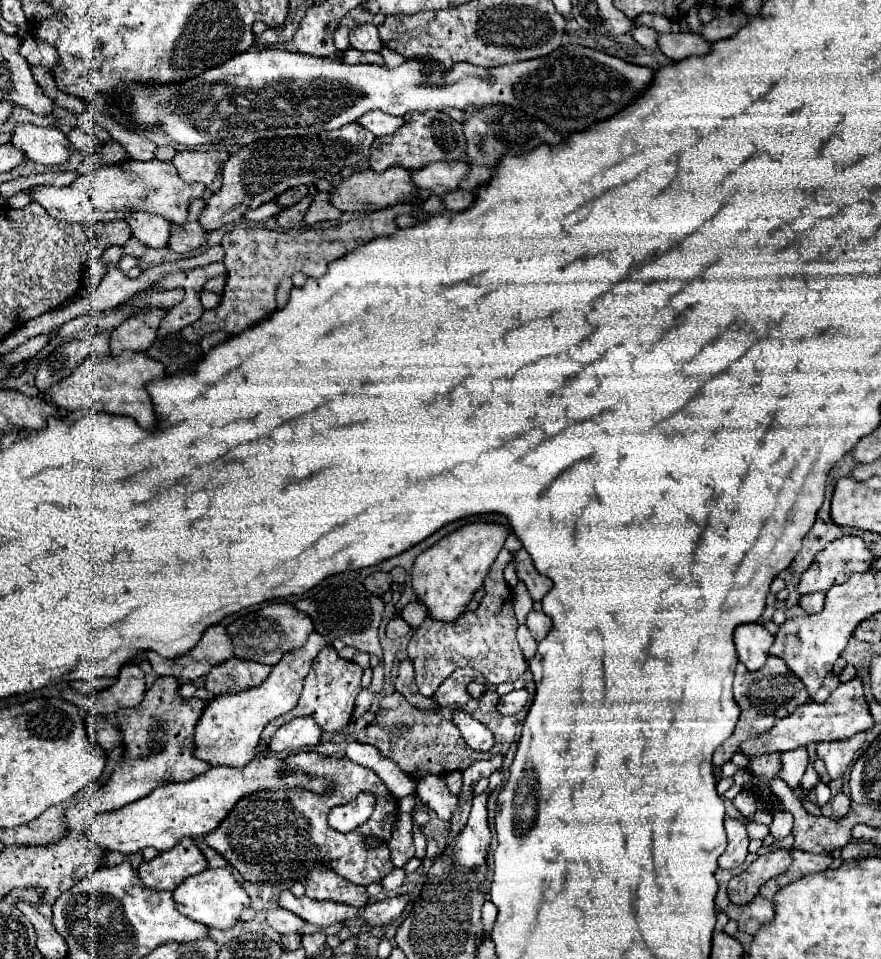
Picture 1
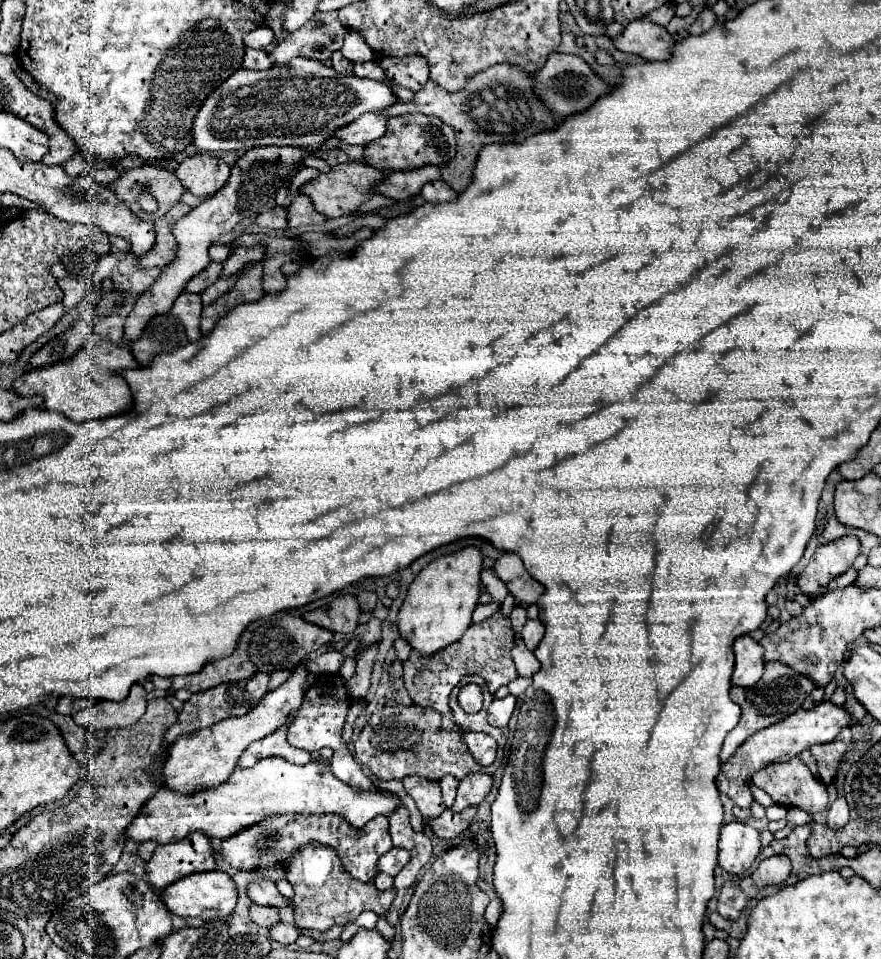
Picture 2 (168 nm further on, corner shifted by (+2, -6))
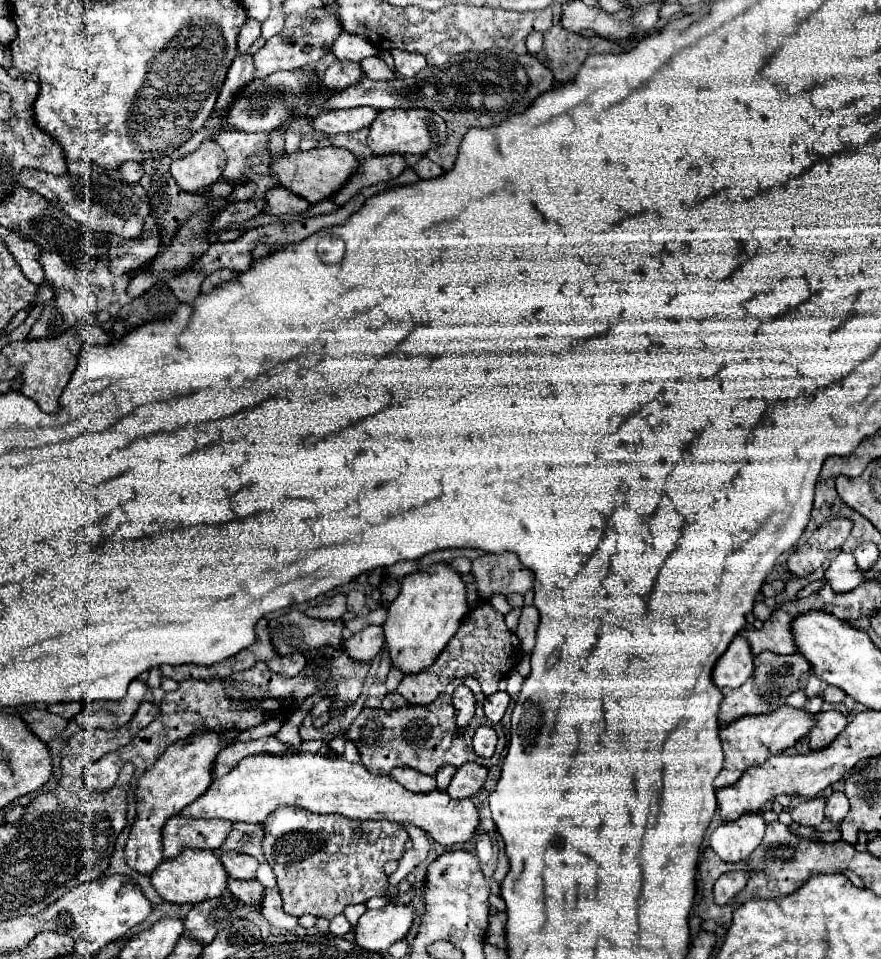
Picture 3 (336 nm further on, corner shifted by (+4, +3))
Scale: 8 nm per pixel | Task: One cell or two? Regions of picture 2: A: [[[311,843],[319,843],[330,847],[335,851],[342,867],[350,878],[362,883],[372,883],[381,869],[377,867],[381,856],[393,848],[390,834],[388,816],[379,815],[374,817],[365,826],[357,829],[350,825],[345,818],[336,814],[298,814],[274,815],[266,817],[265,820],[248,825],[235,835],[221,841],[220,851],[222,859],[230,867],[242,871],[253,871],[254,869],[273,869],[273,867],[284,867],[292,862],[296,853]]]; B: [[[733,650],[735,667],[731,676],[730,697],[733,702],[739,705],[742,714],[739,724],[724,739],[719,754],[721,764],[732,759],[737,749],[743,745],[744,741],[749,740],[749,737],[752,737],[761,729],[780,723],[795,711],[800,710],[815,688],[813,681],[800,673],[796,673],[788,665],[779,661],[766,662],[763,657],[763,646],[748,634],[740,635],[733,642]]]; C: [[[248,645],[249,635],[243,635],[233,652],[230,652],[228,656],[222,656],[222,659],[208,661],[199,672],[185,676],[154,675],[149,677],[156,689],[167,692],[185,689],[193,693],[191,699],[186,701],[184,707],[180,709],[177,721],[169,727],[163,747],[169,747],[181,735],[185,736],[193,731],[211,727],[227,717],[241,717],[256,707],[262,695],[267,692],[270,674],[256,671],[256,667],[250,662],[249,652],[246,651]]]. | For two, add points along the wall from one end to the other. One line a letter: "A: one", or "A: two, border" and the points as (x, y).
A: one
B: two, border (765, 661), (761, 676), (750, 686), (732, 686)
C: two, border (256, 673), (240, 680), (223, 682), (193, 694)

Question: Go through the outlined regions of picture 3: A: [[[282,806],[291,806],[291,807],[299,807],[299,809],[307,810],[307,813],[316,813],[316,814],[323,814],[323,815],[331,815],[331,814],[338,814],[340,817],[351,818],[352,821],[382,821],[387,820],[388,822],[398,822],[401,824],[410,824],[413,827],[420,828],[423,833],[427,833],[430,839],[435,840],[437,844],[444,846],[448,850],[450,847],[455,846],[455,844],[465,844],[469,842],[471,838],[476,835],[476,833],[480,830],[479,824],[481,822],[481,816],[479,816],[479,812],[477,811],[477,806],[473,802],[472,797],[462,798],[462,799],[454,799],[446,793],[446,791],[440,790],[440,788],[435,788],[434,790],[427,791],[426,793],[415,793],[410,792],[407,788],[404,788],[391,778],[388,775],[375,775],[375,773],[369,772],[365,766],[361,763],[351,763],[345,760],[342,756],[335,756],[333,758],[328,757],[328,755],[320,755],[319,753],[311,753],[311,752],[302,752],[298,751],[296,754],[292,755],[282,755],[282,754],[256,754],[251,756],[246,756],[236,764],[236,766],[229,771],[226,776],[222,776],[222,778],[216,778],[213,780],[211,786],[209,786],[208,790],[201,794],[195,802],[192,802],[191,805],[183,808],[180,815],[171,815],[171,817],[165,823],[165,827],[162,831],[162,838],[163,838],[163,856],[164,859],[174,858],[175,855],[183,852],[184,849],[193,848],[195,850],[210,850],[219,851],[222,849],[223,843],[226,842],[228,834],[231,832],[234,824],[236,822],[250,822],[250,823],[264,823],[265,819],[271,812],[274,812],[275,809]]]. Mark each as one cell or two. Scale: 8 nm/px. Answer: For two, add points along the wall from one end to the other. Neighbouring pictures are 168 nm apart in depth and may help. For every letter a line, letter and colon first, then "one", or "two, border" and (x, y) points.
A: two, border (180, 815), (187, 815), (190, 818), (229, 819), (235, 823)

